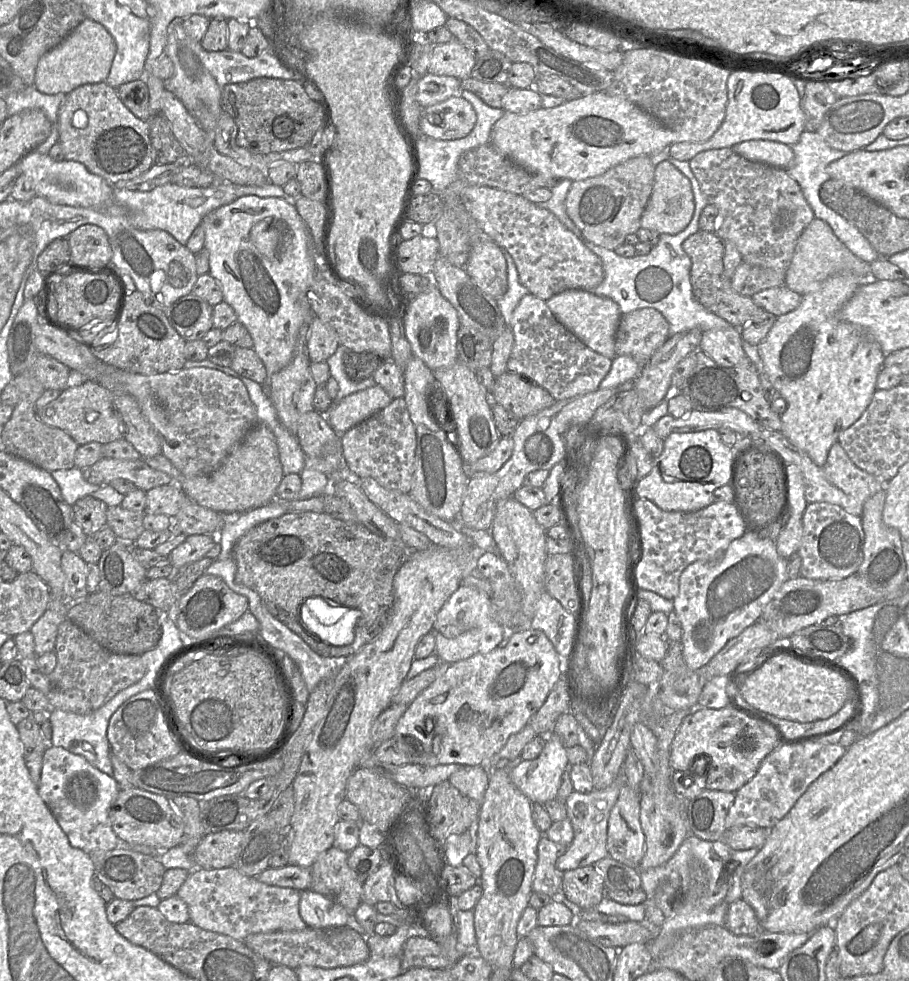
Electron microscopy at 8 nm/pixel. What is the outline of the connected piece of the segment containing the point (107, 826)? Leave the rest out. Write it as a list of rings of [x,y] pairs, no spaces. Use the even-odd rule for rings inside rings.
[[[47,746],[37,790],[70,844],[88,854],[93,862],[98,862],[108,851],[117,848],[118,837],[112,829],[110,809],[120,788],[113,777],[92,766],[81,755],[63,747]]]

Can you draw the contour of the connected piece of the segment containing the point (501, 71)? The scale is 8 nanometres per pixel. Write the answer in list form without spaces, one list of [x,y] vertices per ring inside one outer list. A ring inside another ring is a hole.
[[[489,49],[488,52],[481,58],[477,58],[472,69],[471,77],[489,83],[508,83],[508,73],[513,63],[501,52]]]

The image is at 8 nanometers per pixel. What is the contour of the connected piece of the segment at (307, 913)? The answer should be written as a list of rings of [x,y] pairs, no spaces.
[[[313,890],[300,891],[299,914],[308,927],[345,926],[350,912],[339,903]]]

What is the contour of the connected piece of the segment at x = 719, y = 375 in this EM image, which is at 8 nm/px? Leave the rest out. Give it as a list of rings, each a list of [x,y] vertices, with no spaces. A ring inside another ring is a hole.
[[[701,349],[695,352],[696,366],[683,383],[683,393],[693,410],[702,412],[719,411],[724,408],[737,408],[765,428],[780,431],[781,417],[772,409],[758,378],[755,364],[748,366],[723,367],[713,361]]]

